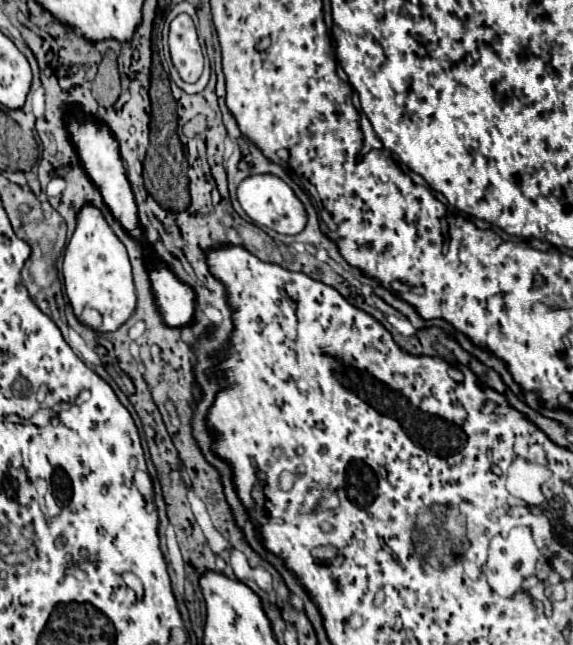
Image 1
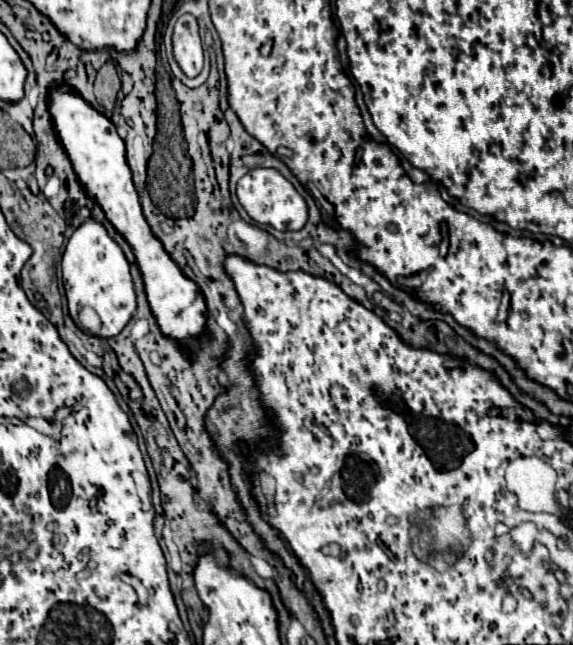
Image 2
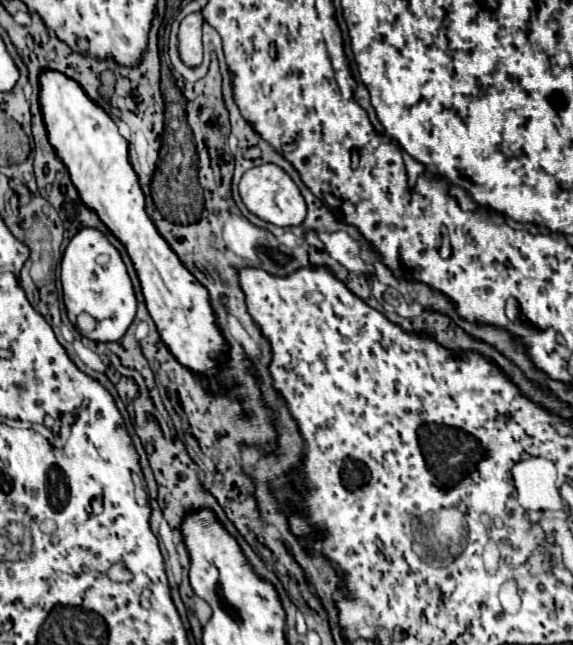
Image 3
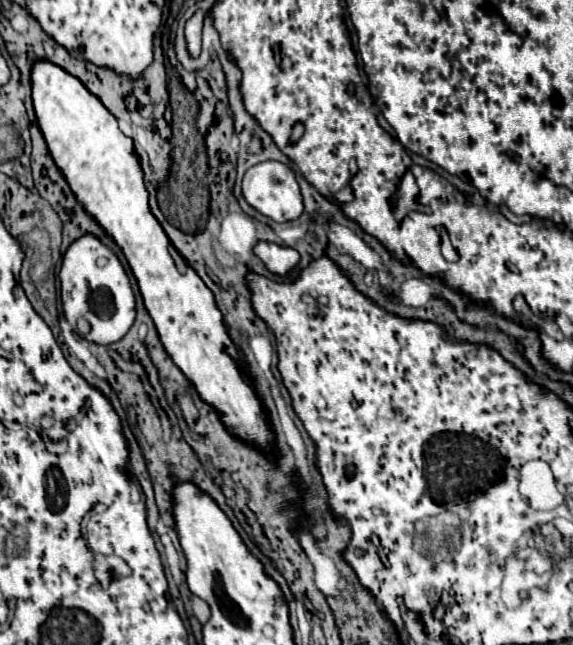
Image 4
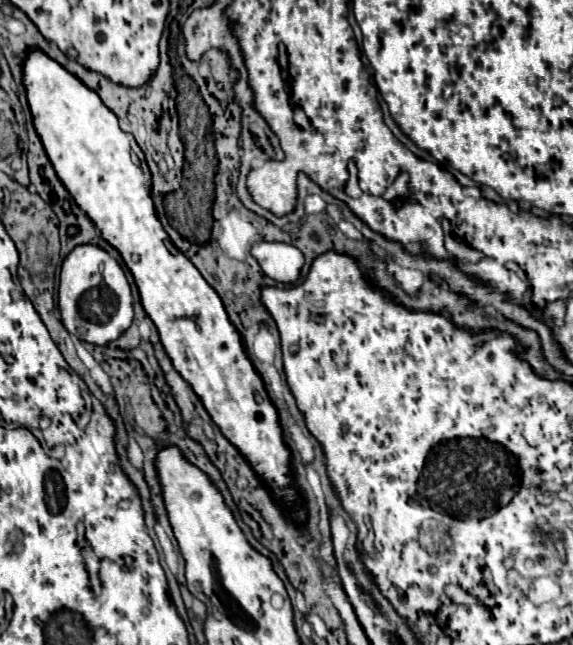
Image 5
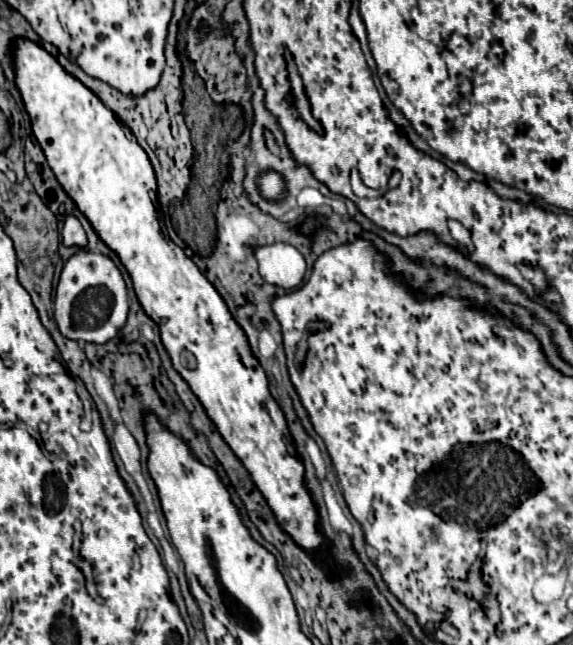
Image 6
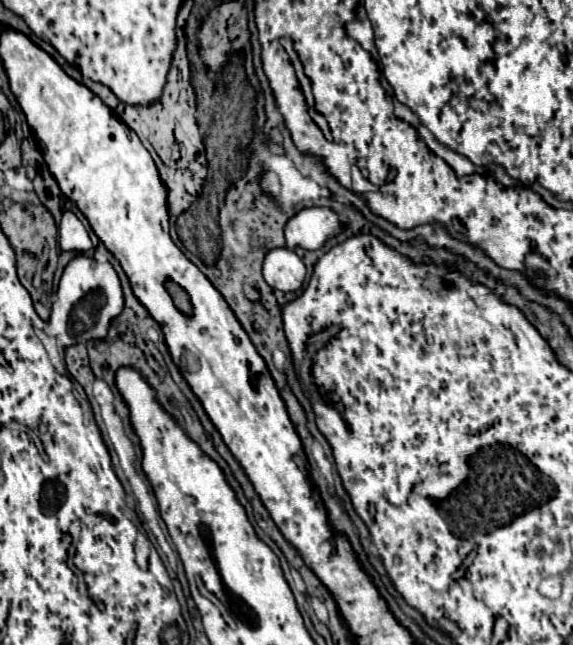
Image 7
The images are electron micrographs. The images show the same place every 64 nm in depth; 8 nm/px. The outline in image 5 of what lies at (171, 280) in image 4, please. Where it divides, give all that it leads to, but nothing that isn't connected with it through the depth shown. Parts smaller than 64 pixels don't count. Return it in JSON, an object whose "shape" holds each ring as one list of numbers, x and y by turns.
{"shape":[[30,50,24,62,24,86,28,92,28,104,34,116,34,128,46,148,50,162,54,164,58,178,62,180,66,190,72,194,76,204,90,216,90,220,102,232,102,238,108,240,122,254,138,286,142,306,146,314,152,318,152,322,156,324,162,346,170,356,174,368,198,394,198,398,202,400,202,404,206,406,208,414,218,424,222,434,248,458,256,474,272,488,276,498,284,500,284,504,288,506,288,514,294,520,304,522,306,514,296,504,298,492,292,488,290,474,288,474,290,450,282,440,278,412,264,390,260,374,254,370,252,362,248,360,240,334,228,320,228,314,222,306,220,296,206,284,202,274,182,252,178,254,170,252,168,248,170,238,164,232,156,216,156,210,152,206,150,170,134,136,120,130,118,118,102,104,96,92,86,88,74,74,64,70,58,62,54,62,40,50]]}

